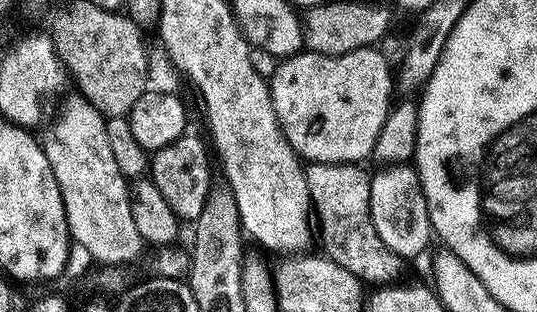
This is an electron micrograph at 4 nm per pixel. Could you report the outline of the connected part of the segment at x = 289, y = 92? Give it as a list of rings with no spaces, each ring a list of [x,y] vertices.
[[[371,47],[368,49],[357,49],[351,53],[345,53],[339,57],[332,55],[324,55],[323,53],[311,53],[303,51],[295,53],[294,56],[279,60],[276,71],[268,78],[270,86],[270,98],[274,104],[274,110],[278,116],[278,123],[282,127],[282,133],[286,137],[286,141],[294,148],[294,152],[303,162],[317,163],[320,165],[344,165],[347,163],[362,163],[365,162],[365,157],[368,158],[373,154],[376,147],[376,139],[380,135],[380,129],[384,127],[384,123],[390,114],[390,106],[394,89],[396,90],[396,77],[390,73],[390,65],[386,62],[386,57],[381,53],[381,48]]]

